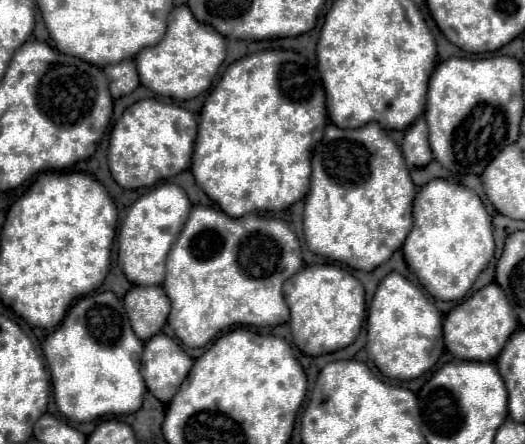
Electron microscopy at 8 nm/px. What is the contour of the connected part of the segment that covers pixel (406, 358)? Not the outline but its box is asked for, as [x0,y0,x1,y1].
[365,271,443,381]

